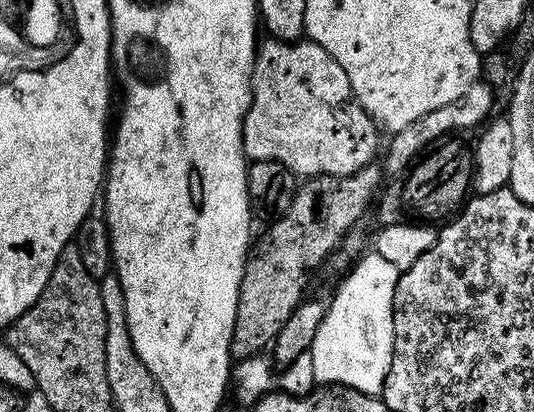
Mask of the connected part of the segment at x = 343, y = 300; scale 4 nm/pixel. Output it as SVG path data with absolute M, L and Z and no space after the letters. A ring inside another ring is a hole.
M375 250L366 252L359 257L361 260L357 264L355 261L347 269L348 277L341 282L336 297L331 297L326 318L322 318L322 326L318 326L318 334L314 334L310 361L312 360L312 376L321 385L341 384L343 388L353 388L367 396L380 396L383 393L386 374L390 370L392 361L392 347L394 346L392 303L400 271L390 262L386 262L386 258L382 258L382 254L378 254Z

